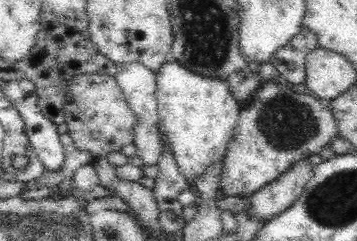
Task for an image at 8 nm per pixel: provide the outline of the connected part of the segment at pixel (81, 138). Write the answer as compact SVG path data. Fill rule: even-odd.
M82 74L69 79L64 110L67 133L72 138L75 147L80 149L80 151L88 151L93 157L112 153L112 151L121 151L124 145L128 145L128 143L133 141L133 125L134 122L137 122L137 118L133 111L130 111L125 95L114 76Z

